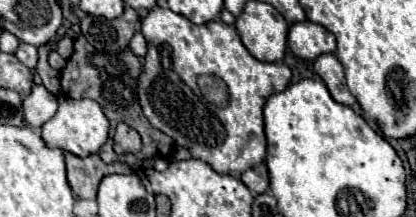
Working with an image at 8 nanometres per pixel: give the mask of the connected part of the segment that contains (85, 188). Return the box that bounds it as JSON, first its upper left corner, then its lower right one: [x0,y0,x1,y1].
[65,152,133,200]

